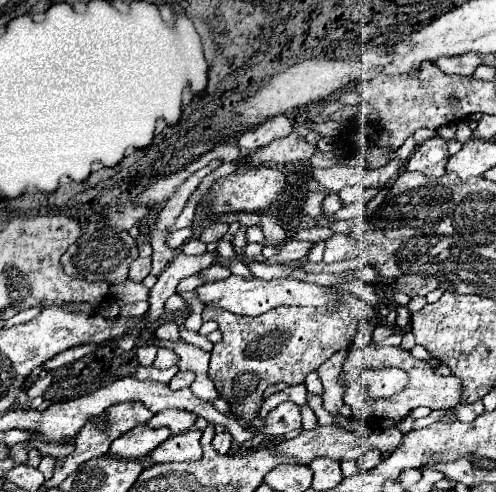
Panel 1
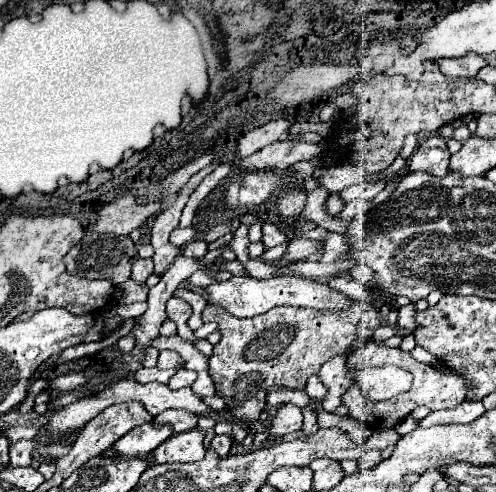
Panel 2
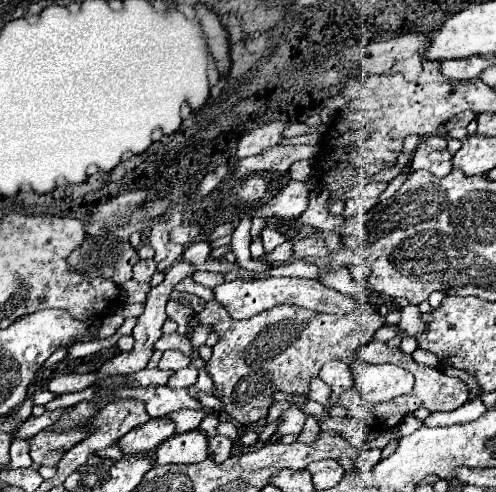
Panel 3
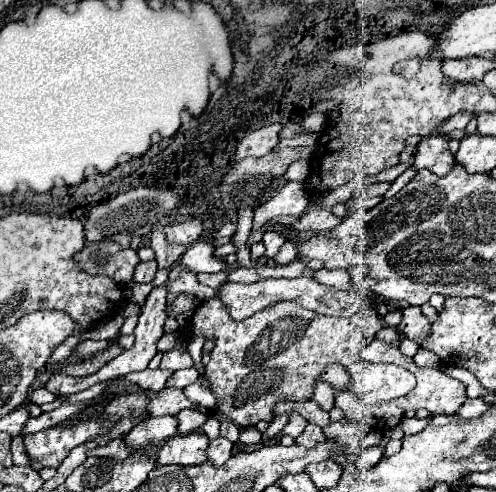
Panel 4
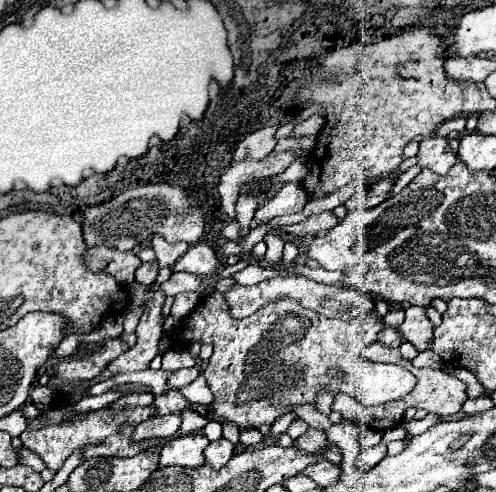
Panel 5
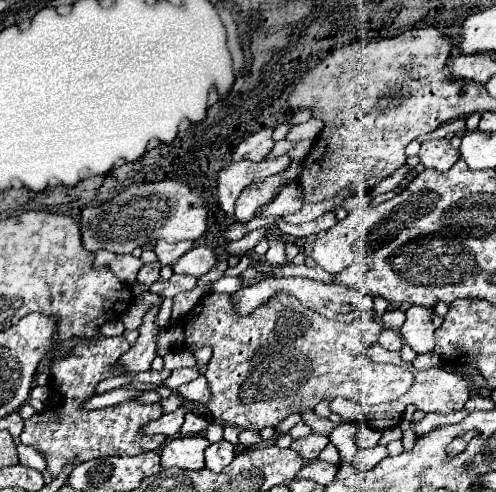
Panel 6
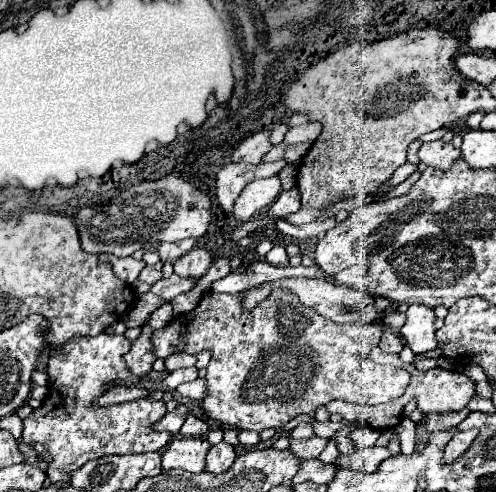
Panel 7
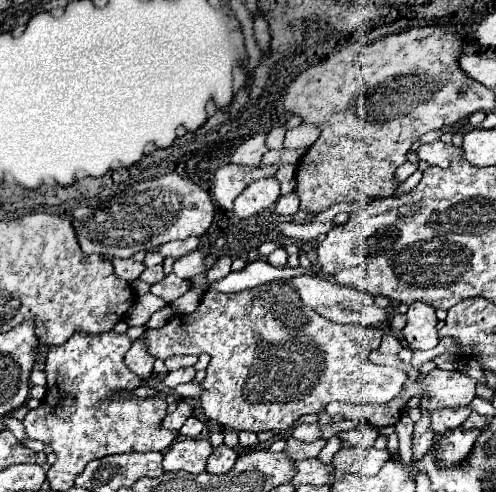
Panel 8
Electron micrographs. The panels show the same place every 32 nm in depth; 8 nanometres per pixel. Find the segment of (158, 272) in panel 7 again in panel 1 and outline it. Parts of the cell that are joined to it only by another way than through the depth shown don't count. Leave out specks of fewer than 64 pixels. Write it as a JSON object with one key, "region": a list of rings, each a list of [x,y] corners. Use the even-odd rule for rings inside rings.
{"region":[[[138,258],[130,264],[130,280],[132,282],[142,282],[150,274],[150,258]]]}

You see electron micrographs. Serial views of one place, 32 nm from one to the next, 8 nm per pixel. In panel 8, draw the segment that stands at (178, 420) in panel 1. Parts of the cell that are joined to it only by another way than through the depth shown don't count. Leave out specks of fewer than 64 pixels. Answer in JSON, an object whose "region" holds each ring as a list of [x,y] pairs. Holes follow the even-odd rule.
{"region":[[[190,416],[188,422],[184,422],[184,426],[180,428],[180,434],[186,438],[208,438],[208,426],[198,418]]]}

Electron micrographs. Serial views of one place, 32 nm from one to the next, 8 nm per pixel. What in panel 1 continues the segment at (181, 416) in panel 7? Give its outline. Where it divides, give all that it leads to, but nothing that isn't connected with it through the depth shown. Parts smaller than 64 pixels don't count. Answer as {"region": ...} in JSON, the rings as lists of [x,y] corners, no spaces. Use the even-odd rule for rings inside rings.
{"region":[[[144,424],[128,430],[124,436],[116,438],[112,442],[112,448],[108,450],[110,456],[126,458],[126,460],[138,460],[146,454],[150,454],[158,444],[162,444],[170,436],[168,428],[144,428]]]}

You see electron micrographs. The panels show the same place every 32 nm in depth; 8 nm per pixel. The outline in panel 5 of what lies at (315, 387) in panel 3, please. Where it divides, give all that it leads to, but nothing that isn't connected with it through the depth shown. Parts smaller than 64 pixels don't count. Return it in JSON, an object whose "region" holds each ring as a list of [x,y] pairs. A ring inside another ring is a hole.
{"region":[[[322,388],[316,396],[316,408],[324,414],[330,414],[332,412],[332,400],[334,400],[334,396],[326,388]]]}

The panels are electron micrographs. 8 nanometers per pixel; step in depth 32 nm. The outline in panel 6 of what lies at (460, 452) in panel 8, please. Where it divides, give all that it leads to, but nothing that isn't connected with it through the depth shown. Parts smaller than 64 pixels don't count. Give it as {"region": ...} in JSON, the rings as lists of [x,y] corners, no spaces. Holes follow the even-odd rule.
{"region":[[[466,432],[466,434],[458,436],[458,438],[454,438],[454,440],[448,444],[448,454],[458,454],[458,452],[462,452],[462,450],[466,448],[466,444],[470,442],[472,434],[474,434],[474,432]]]}

